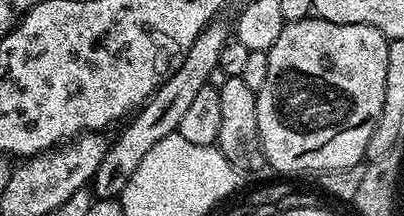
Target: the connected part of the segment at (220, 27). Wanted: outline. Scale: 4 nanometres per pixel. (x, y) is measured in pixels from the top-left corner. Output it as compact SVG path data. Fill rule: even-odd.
M215 18L206 23L196 42L192 42L192 50L188 50L184 62L180 62L180 70L176 70L176 74L172 74L172 78L159 86L154 95L129 117L125 125L127 128L107 147L92 181L92 192L97 199L113 200L121 197L124 186L128 186L128 178L136 174L136 166L140 166L144 154L148 154L148 150L152 150L152 146L156 146L160 138L168 138L168 134L178 131L180 121L192 107L198 91L204 90L204 86L211 83L210 75L218 72L220 50L224 50L224 46L232 39L231 21L222 19Z

